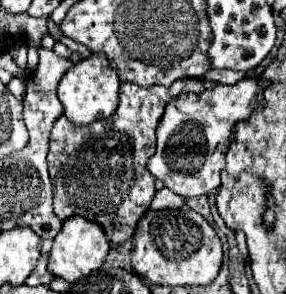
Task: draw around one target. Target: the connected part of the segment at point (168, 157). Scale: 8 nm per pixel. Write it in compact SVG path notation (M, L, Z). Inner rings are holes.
M253 77L253 79L241 79L235 85L217 85L213 89L203 91L201 95L181 93L179 97L175 97L165 107L165 113L157 125L157 153L147 163L147 169L151 171L151 175L155 179L161 179L165 183L165 187L169 187L173 193L177 193L181 197L199 197L199 195L205 195L205 193L217 189L221 183L219 175L225 167L225 151L231 141L233 125L237 121L247 119L253 113L253 109L261 105L263 89L265 89L265 81L261 85L259 79Z

